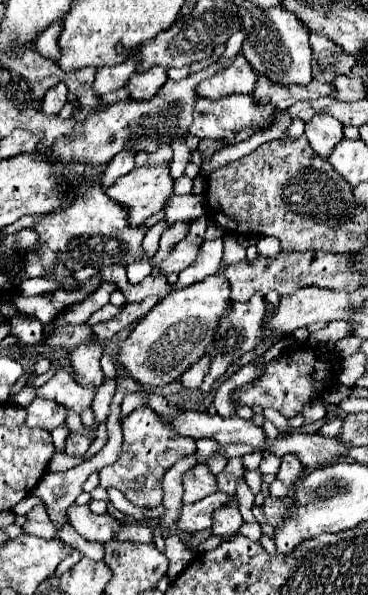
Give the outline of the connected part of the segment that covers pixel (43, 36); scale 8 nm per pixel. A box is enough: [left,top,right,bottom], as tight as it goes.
[29,20,63,60]

